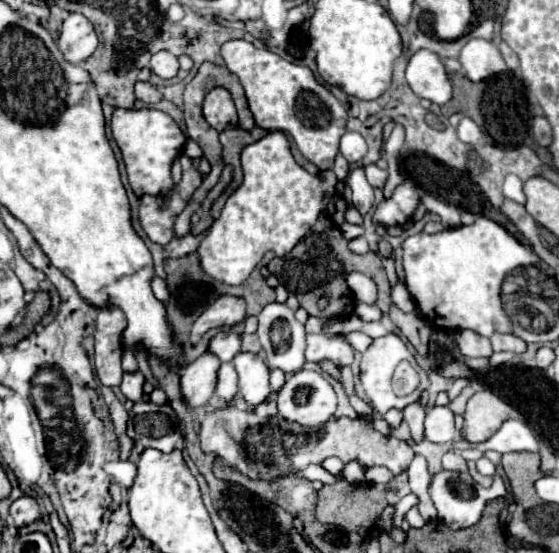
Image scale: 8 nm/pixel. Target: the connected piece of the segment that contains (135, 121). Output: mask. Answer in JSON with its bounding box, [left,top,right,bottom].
[111,109,187,195]

